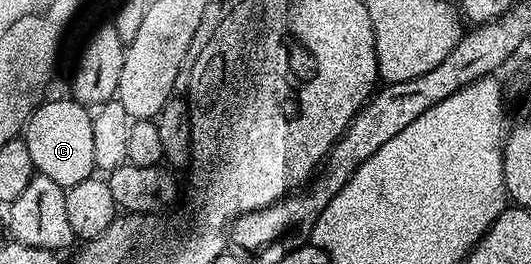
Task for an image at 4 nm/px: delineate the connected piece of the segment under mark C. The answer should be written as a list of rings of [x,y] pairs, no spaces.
[[[71,97],[41,102],[25,123],[22,137],[26,141],[26,149],[30,149],[30,158],[37,172],[58,181],[58,185],[67,189],[78,185],[78,181],[93,178],[97,170],[94,132],[90,126],[90,110],[84,104]]]

